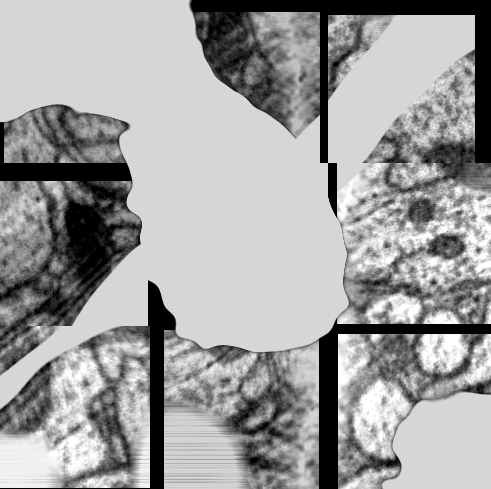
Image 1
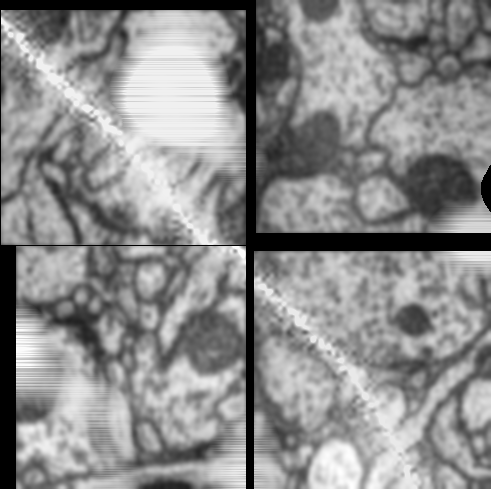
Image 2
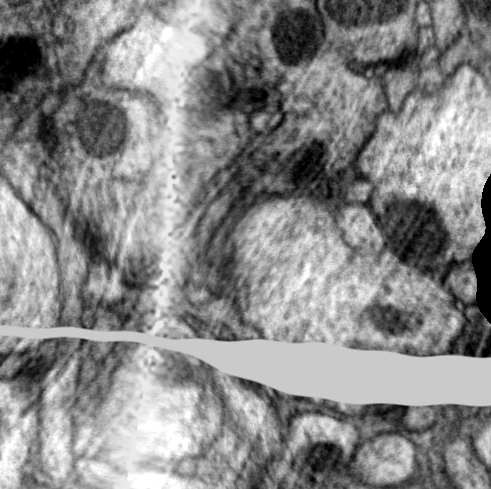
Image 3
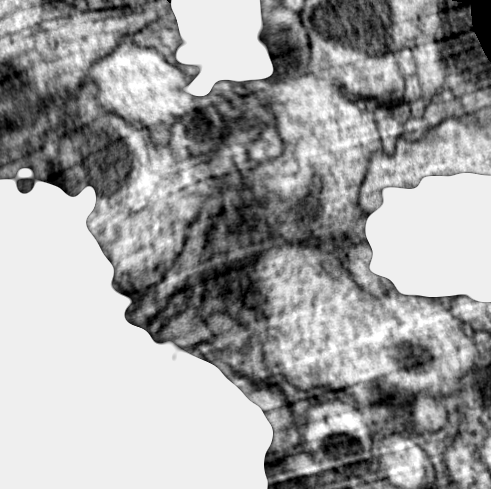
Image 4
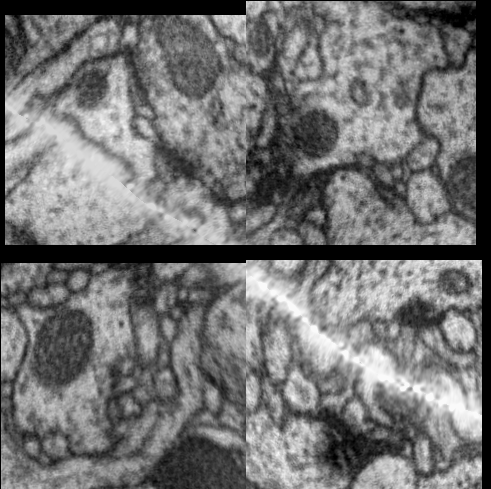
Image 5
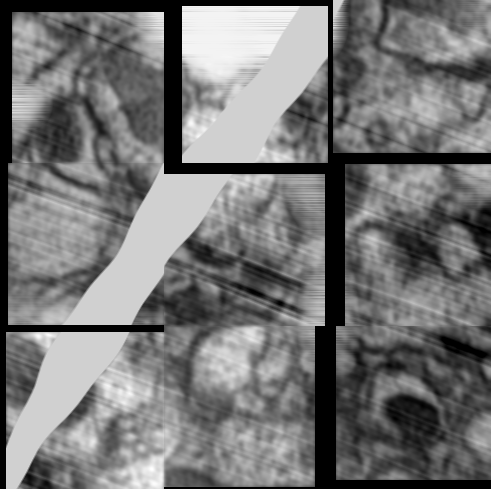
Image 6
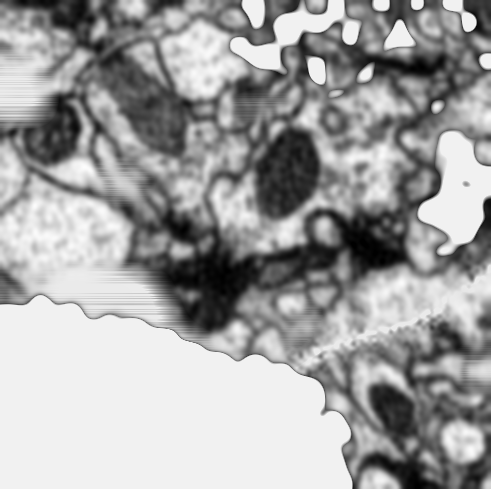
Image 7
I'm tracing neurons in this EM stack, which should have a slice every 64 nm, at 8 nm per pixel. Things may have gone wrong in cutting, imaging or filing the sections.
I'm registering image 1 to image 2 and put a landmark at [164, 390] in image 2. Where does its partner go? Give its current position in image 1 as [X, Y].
[193, 378]

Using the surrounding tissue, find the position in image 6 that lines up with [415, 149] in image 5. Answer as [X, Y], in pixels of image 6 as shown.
[440, 198]

